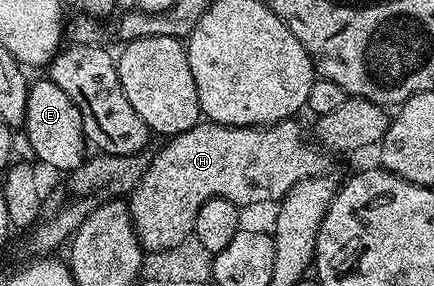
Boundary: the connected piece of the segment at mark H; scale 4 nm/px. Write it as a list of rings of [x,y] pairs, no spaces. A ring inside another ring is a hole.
[[[287,118],[284,122],[273,122],[270,126],[223,126],[217,122],[201,120],[197,122],[194,128],[190,128],[181,134],[173,134],[167,139],[168,142],[156,155],[150,158],[147,163],[147,170],[144,171],[140,182],[131,190],[130,197],[127,199],[128,211],[132,214],[132,224],[135,229],[138,240],[145,251],[155,252],[160,250],[172,249],[183,241],[191,239],[196,229],[196,221],[198,220],[198,208],[202,208],[202,204],[206,204],[206,200],[214,200],[221,198],[222,200],[230,200],[235,206],[247,208],[247,206],[260,206],[263,202],[279,203],[290,192],[290,188],[294,188],[294,184],[298,184],[307,178],[319,178],[325,173],[329,155],[311,137],[304,135],[304,130],[299,126],[296,118]]]

